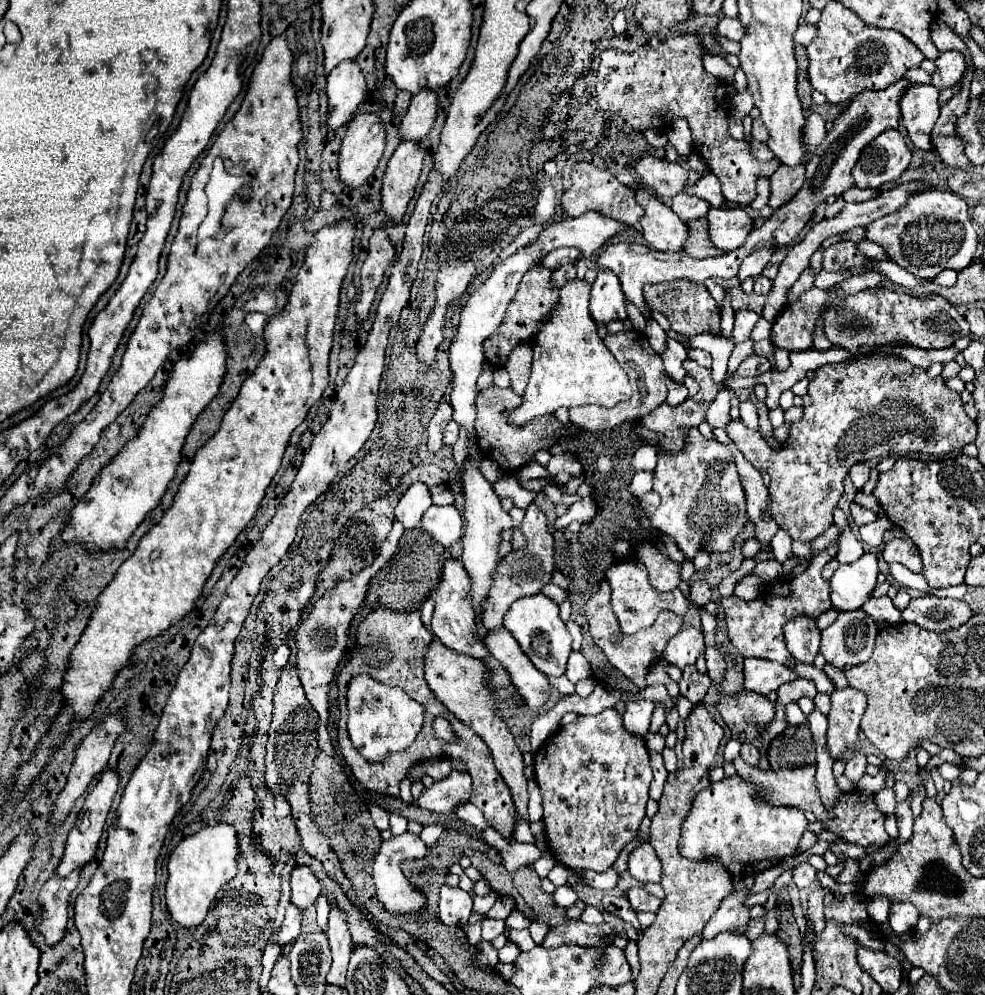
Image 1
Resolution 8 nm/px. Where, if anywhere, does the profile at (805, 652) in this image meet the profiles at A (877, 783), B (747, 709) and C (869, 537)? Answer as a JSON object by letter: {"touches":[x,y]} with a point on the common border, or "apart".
{"A":"apart","B":"apart","C":"apart"}

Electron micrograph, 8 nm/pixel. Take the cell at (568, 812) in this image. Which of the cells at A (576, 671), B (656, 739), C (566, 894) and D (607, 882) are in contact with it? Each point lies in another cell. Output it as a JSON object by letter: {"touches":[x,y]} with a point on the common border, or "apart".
{"A":"apart","B":{"touches":[645,744]},"C":"apart","D":{"touches":[592,870]}}

